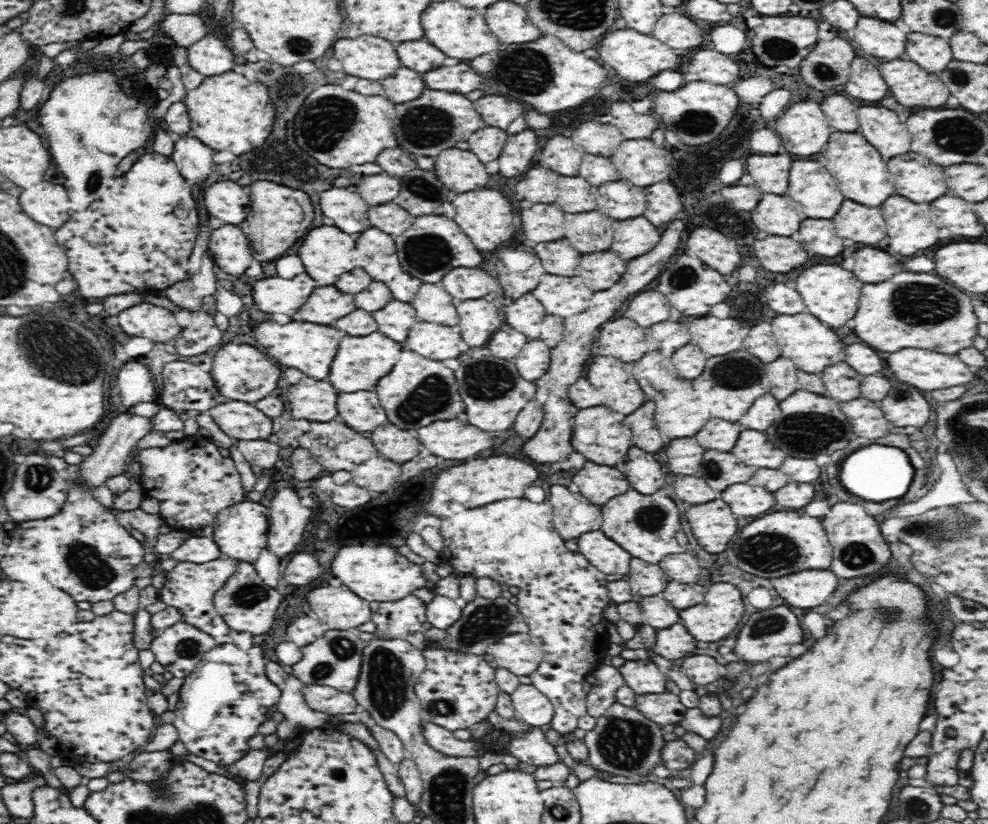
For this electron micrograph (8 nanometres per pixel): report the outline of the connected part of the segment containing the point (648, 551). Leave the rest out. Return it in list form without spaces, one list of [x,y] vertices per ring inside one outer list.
[[[631,488],[600,507],[603,514],[600,530],[635,559],[658,565],[665,556],[688,550],[688,540],[682,540],[684,534],[676,503],[662,489],[655,494],[644,495]]]

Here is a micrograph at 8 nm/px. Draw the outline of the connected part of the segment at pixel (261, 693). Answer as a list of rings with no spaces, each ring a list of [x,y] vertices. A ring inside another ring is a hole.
[[[225,639],[206,652],[197,667],[183,678],[173,726],[179,732],[179,740],[185,744],[188,753],[226,766],[240,760],[250,751],[248,739],[258,732],[258,727],[266,720],[270,720],[270,712],[276,711],[275,704],[281,694],[281,687],[272,684],[266,677],[266,661],[262,648],[256,646],[242,650]]]

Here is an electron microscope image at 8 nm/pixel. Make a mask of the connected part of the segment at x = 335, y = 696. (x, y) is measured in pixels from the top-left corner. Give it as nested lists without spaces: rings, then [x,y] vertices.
[[[305,686],[304,696],[308,706],[314,711],[327,715],[356,713],[358,702],[352,693],[340,692],[330,686]]]

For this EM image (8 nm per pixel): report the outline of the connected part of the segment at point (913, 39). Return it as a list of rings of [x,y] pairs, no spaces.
[[[909,31],[905,51],[911,61],[914,60],[928,72],[944,70],[953,59],[949,39],[919,32]]]

